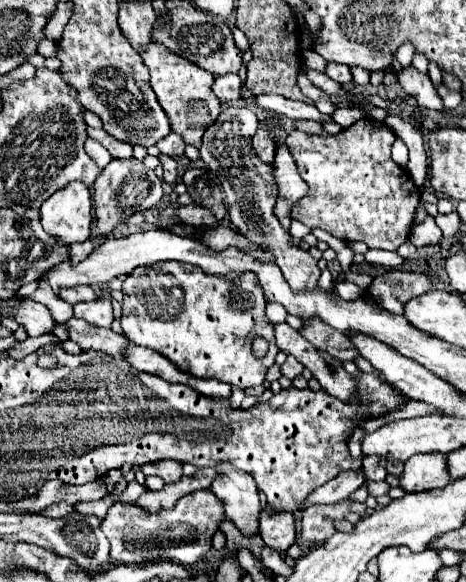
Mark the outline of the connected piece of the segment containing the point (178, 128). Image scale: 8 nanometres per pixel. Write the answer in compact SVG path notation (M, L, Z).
M150 43L148 47L144 47L140 57L144 59L144 65L150 71L150 85L158 97L158 103L162 105L162 109L168 115L170 129L174 133L178 133L186 145L200 147L204 131L214 123L214 119L222 111L218 97L214 97L214 93L210 89L214 75L204 73L204 69L190 65L190 61L186 61L182 57L174 57L174 53L166 53L166 49L162 49L162 45Z

